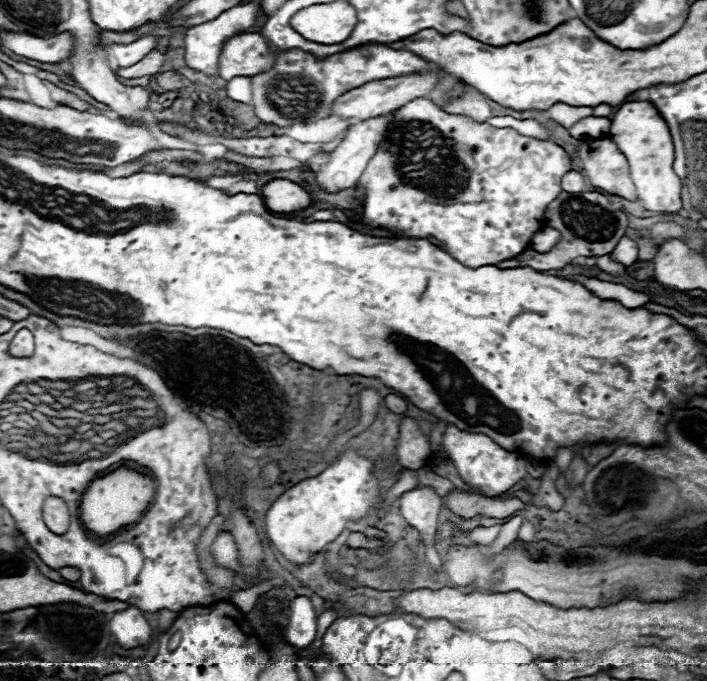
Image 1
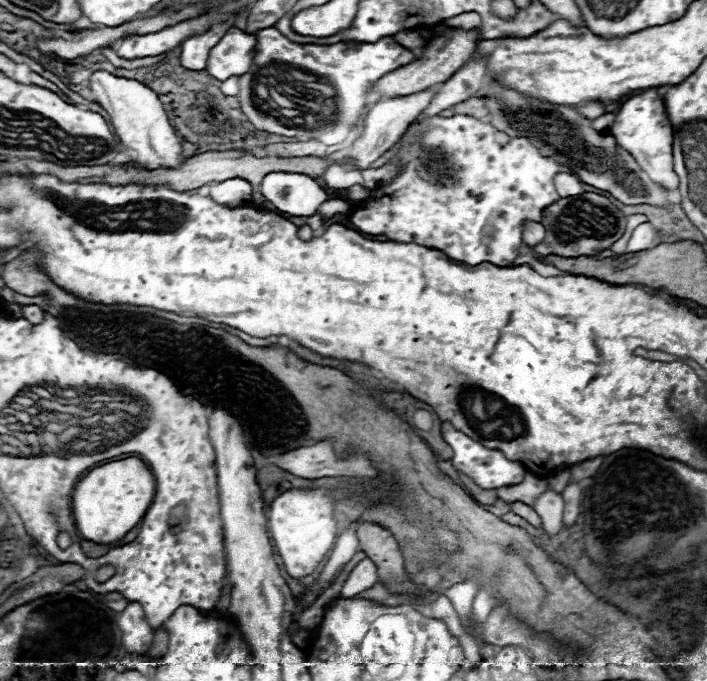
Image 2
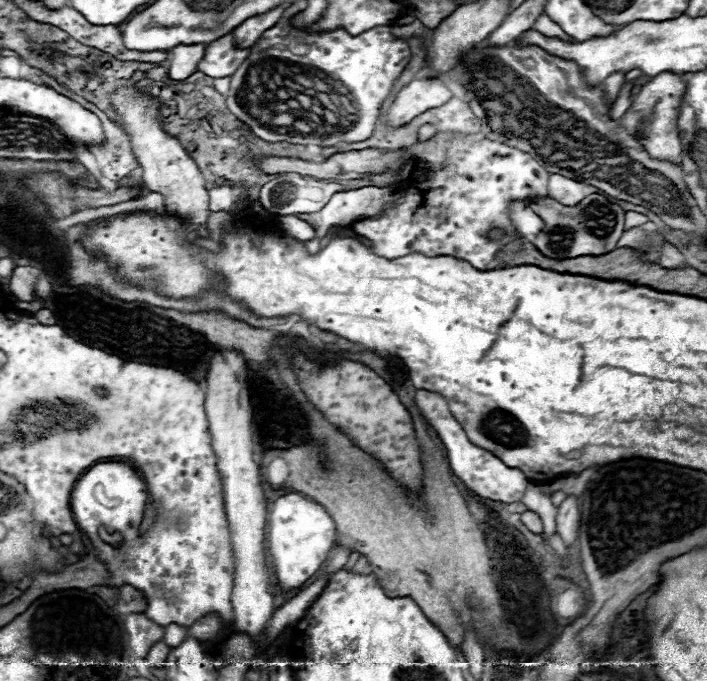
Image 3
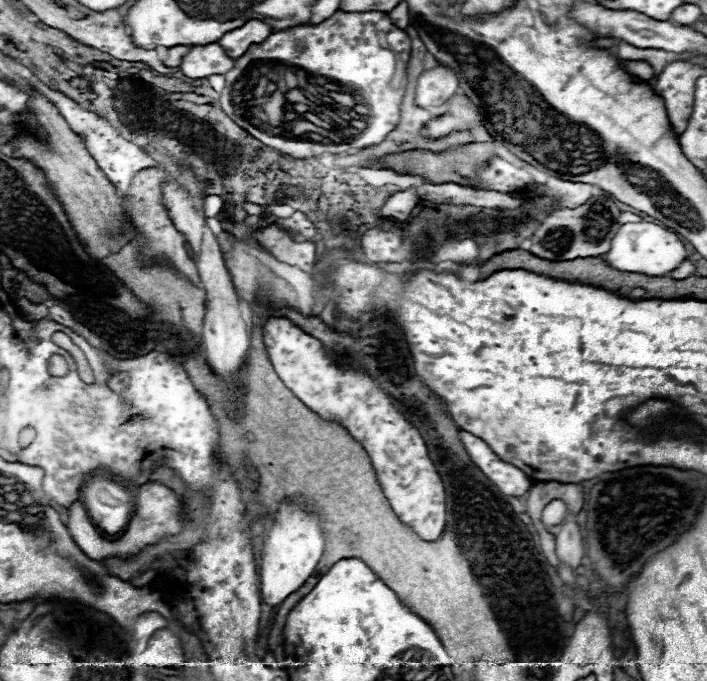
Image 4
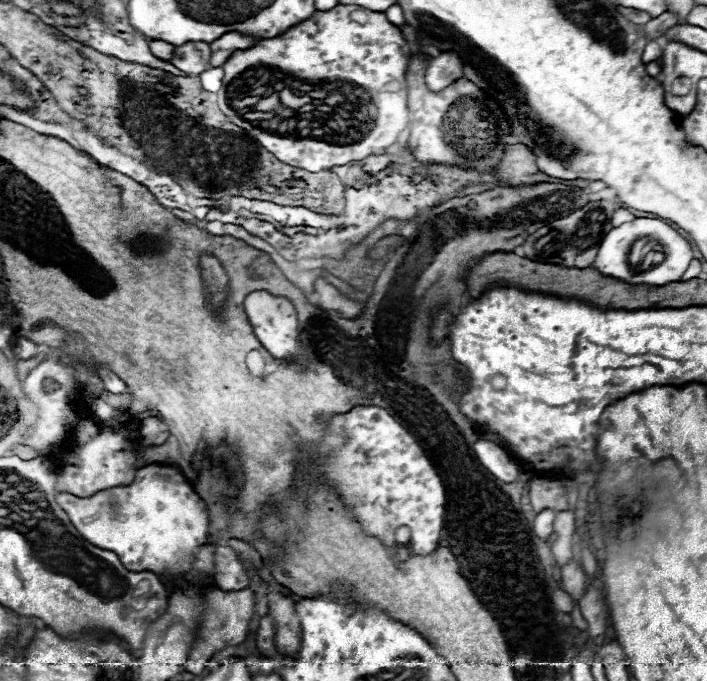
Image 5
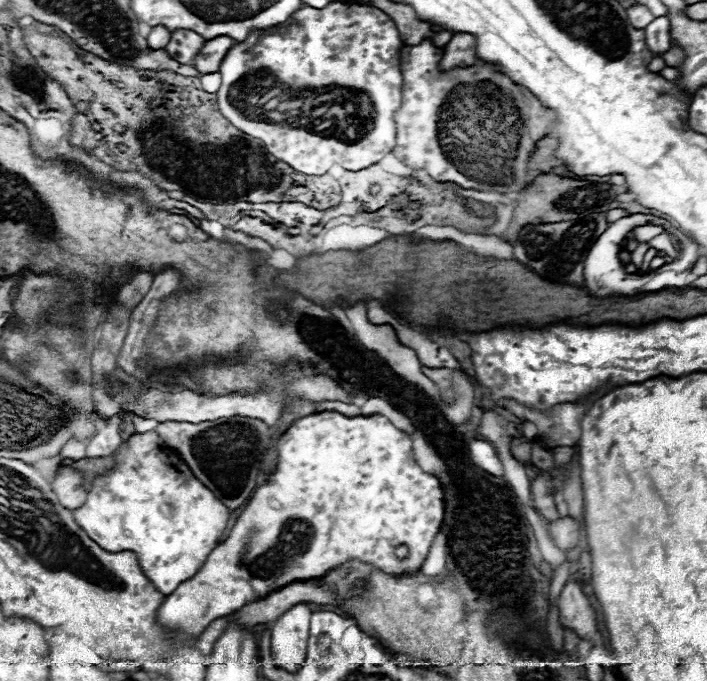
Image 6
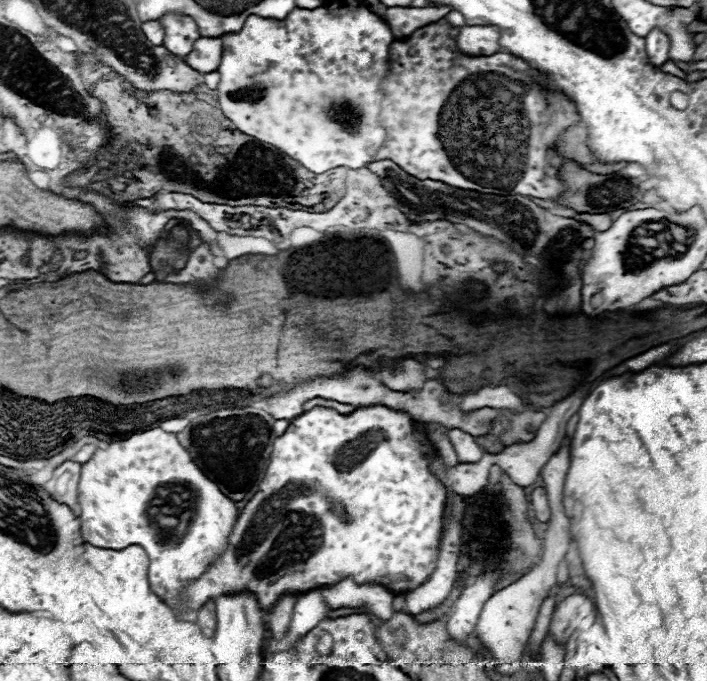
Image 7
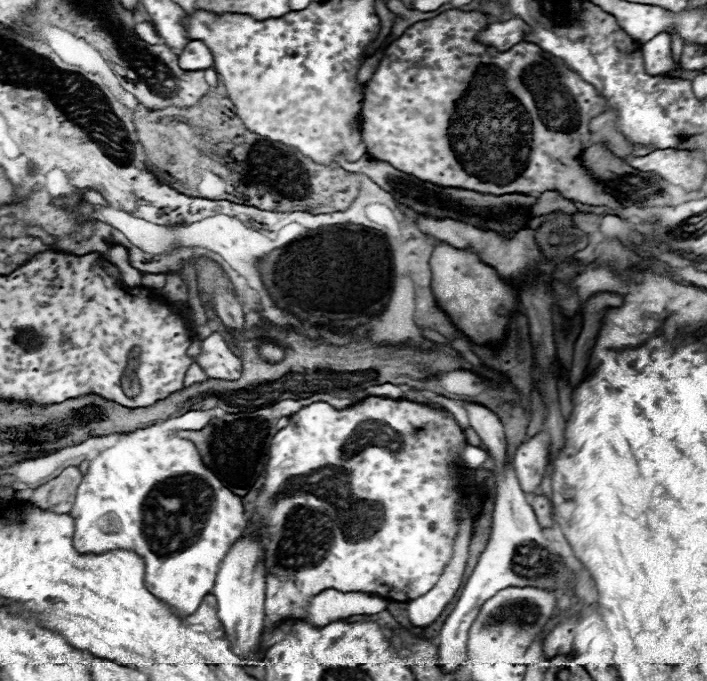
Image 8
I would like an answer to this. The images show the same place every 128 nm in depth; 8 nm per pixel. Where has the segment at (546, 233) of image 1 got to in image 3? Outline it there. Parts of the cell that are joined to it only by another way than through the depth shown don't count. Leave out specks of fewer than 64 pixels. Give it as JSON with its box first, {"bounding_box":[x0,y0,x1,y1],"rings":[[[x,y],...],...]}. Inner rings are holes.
{"bounding_box":[510,202,544,236],"rings":[[[524,202],[512,204],[510,210],[512,210],[512,214],[510,214],[512,224],[516,226],[520,236],[536,236],[536,234],[542,232],[544,222]]]}

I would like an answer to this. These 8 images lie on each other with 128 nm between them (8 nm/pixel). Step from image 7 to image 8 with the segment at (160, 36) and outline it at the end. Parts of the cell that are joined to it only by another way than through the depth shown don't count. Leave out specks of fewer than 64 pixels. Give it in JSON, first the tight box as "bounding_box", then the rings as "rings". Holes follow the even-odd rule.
{"bounding_box":[136,22,162,44],"rings":[[[140,22],[140,24],[136,24],[136,34],[144,40],[144,42],[148,42],[148,44],[162,44],[162,38],[158,36],[158,32],[156,32],[156,28],[150,24],[150,22]]]}

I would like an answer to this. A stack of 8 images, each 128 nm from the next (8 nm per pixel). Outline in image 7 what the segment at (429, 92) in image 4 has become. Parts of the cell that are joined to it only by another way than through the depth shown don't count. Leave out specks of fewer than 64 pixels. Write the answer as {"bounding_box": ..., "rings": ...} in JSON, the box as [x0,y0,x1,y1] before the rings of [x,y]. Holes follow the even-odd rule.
{"bounding_box":[456,26,500,56],"rings":[[[462,26],[456,44],[466,56],[490,56],[500,52],[498,28],[494,26]]]}

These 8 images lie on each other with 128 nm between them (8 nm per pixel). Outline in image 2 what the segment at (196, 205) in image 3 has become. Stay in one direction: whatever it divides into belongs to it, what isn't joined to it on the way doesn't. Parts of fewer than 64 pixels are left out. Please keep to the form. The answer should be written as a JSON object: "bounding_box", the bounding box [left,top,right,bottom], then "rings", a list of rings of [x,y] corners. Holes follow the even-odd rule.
{"bounding_box":[90,70,182,168],"rings":[[[94,70],[90,74],[90,90],[96,102],[110,114],[116,136],[128,150],[132,150],[138,164],[144,164],[146,168],[158,168],[158,166],[174,168],[182,162],[180,142],[154,90],[150,90],[142,82],[112,76],[110,72],[104,72],[104,70]]]}

